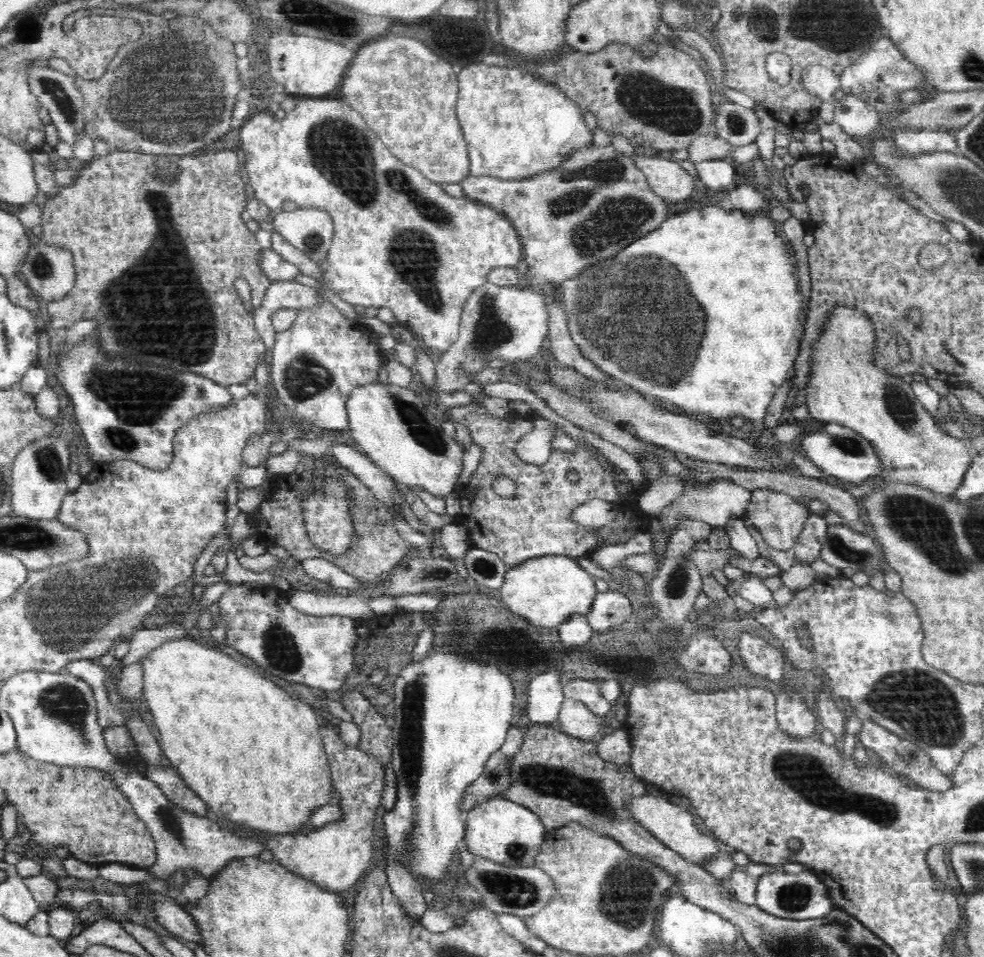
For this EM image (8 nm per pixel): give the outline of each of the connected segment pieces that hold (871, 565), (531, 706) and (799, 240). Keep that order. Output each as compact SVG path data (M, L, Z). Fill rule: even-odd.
M836 524L827 531L827 541L823 544L821 558L849 579L858 571L872 573L877 567L881 567L882 571L887 569L885 558L880 554L880 548L874 540L843 524Z
M560 670L538 674L528 688L527 715L533 723L556 725L564 693Z
M790 216L783 222L783 236L789 241L795 252L797 262L796 276L799 282L799 289L804 303L804 316L807 317L809 301L812 295L812 282L809 271L807 246L803 243L806 233L805 223Z

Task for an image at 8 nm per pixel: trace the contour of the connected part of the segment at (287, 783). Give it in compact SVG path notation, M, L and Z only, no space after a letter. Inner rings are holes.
M194 637L170 640L156 646L152 652L148 652L140 663L143 664L143 696L150 707L154 717L155 733L158 737L162 756L166 763L173 767L182 781L209 806L211 816L218 819L244 825L255 832L263 831L271 835L292 836L306 834L310 831L308 816L318 808L332 804L334 792L331 781L331 769L324 750L322 736L320 736L318 718L315 705L306 703L302 698L290 696L284 690L270 680L262 677L256 671L242 665L230 655L222 653L215 648L204 647L204 642Z

